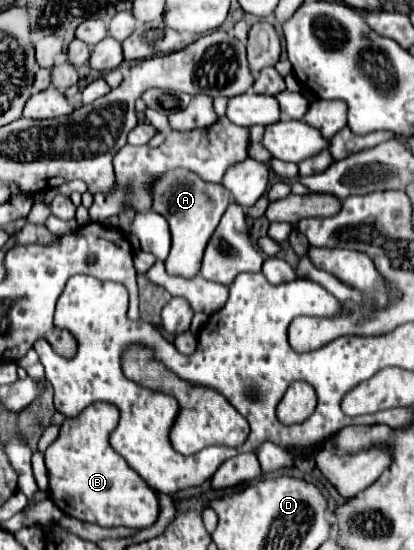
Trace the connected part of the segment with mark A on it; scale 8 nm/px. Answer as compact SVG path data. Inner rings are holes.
M176 168L164 172L160 178L154 180L154 184L150 186L150 196L152 196L152 210L168 220L172 232L172 250L166 260L166 270L170 274L194 278L200 272L204 248L210 236L214 234L224 210L232 202L232 194L222 184L204 182L196 172L190 172L186 168Z

